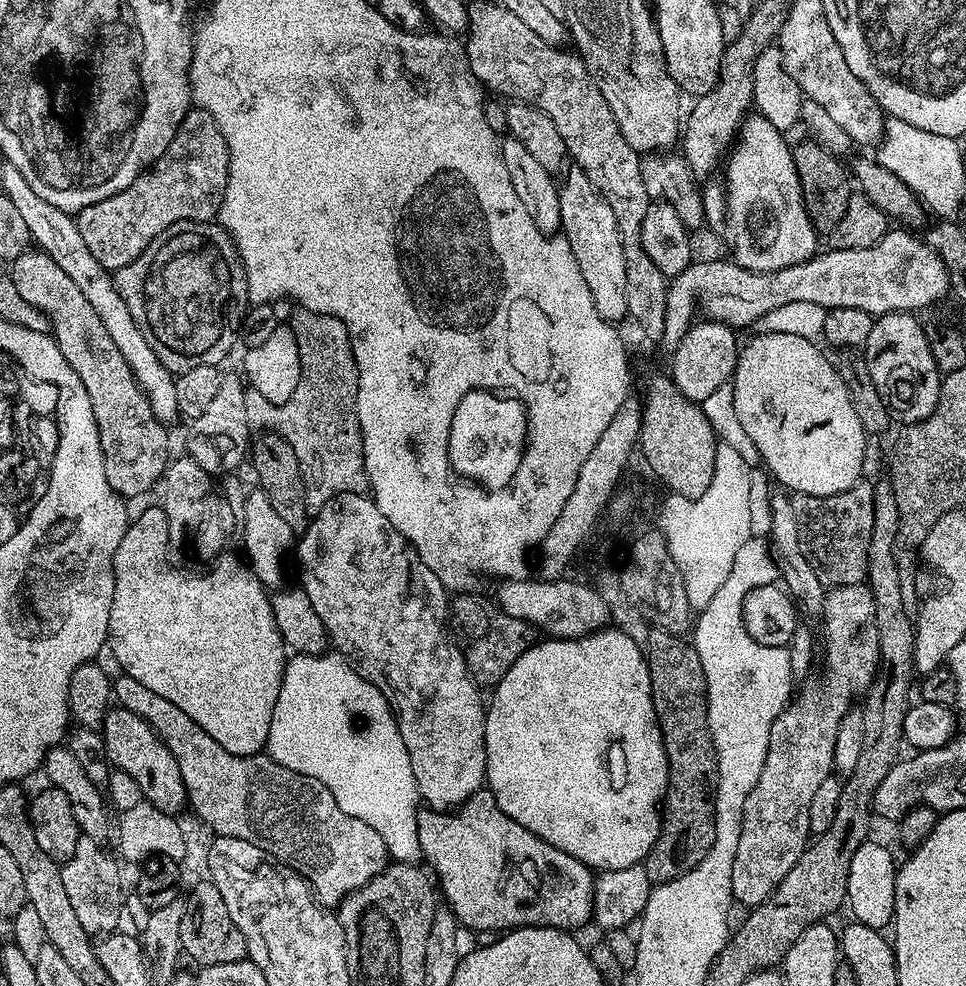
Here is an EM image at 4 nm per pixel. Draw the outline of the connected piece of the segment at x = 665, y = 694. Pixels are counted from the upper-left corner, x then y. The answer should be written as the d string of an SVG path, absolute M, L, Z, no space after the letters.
M652 630L646 643L648 669L650 670L650 690L656 711L656 721L664 739L664 751L668 763L668 789L662 797L662 819L660 837L654 842L650 854L644 859L643 867L652 886L665 884L682 874L696 872L699 864L712 855L714 846L714 818L716 817L716 793L720 783L720 755L716 753L714 738L708 725L708 702L710 694L706 690L704 663L698 662L698 654L691 643L688 644L675 632Z

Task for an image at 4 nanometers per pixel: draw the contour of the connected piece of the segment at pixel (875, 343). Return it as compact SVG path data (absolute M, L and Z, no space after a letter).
M888 312L875 317L870 338L866 338L862 349L870 378L874 378L878 394L882 394L882 402L886 402L889 413L895 419L897 416L901 425L925 420L934 406L938 406L940 397L942 374L938 366L934 366L934 354L930 354L925 325L920 325L916 318L910 312Z

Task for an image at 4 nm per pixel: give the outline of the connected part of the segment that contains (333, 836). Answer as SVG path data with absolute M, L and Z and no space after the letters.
M123 674L117 675L117 677L112 680L112 695L115 703L121 708L138 714L138 718L145 720L158 734L158 738L164 743L166 750L170 750L170 754L174 754L174 762L178 762L180 777L182 778L184 789L188 795L187 805L196 811L197 818L200 819L206 827L213 828L213 833L215 833L216 836L229 836L230 838L249 840L254 846L266 850L266 854L279 858L287 867L291 868L292 871L297 872L299 876L307 880L308 887L312 890L312 895L325 906L339 905L340 901L348 897L348 893L358 890L362 886L366 886L366 882L370 882L370 878L374 878L382 869L388 867L390 857L386 850L386 842L382 838L382 834L378 834L378 830L366 826L366 822L362 822L362 818L350 818L350 814L346 814L346 810L342 810L338 806L336 796L330 794L330 790L326 786L322 786L320 780L310 778L306 774L298 774L294 770L286 770L286 766L274 762L272 757L267 754L257 754L255 756L235 756L234 754L230 754L222 745L218 742L214 742L214 738L210 738L210 734L206 734L206 730L202 730L202 726L198 726L198 722L194 722L194 718L189 718L183 710L178 710L178 706L174 706L174 702L169 702L167 698L161 698L159 694L154 694L154 690L149 690L147 686L142 686L142 682L138 682L134 678Z

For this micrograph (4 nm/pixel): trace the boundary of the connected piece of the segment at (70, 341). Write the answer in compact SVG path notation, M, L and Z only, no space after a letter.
M29 250L24 252L18 259L11 261L10 275L14 282L14 287L18 289L18 294L22 294L25 302L30 302L42 314L46 314L50 325L51 339L55 340L56 348L62 350L62 358L70 362L70 370L82 378L82 388L86 390L86 398L90 411L94 414L96 423L96 438L102 446L102 458L106 464L106 482L110 482L111 488L125 498L134 495L146 494L155 489L161 483L164 470L170 463L168 456L168 432L165 425L156 417L154 410L150 410L148 393L143 392L122 354L118 351L118 346L114 346L114 338L102 326L102 318L98 318L94 306L86 302L86 297L78 286L74 286L74 281L66 275L66 270L54 262L46 253L39 250Z

